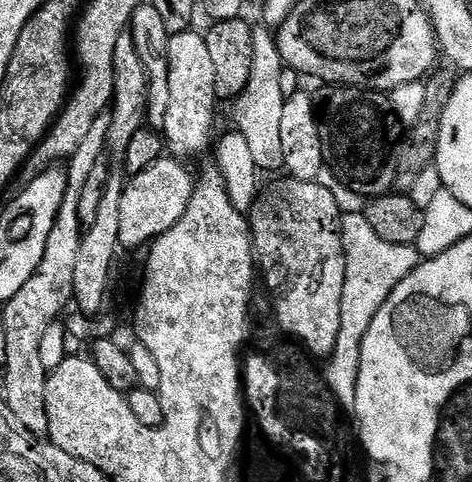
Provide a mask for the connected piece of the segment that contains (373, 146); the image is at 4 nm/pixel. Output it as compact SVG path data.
M326 84L321 94L316 94L315 108L319 139L323 147L325 165L332 176L338 177L351 191L372 199L383 197L397 184L397 162L395 154L403 140L403 126L393 110L392 100L384 92L355 85Z

